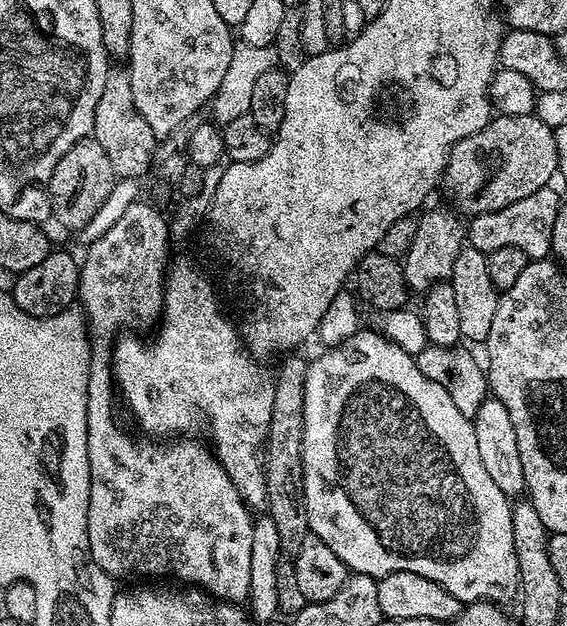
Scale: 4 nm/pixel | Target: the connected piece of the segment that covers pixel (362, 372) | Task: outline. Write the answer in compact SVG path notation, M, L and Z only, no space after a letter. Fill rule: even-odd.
M362 328L340 344L326 350L329 351L322 358L306 365L305 382L301 386L303 488L311 533L323 540L355 574L370 574L372 578L380 580L395 572L415 572L415 576L427 576L427 580L435 580L435 584L447 588L447 592L451 592L451 596L455 596L463 604L497 600L500 594L505 598L511 597L512 594L514 597L518 593L519 583L515 540L511 528L511 498L510 495L499 492L499 488L491 481L487 468L483 468L479 443L475 440L473 419L463 416L463 412L455 408L455 400L451 400L443 384L435 384L435 380L423 376L414 355L399 348L399 344L395 344L384 334L378 334L376 329Z

